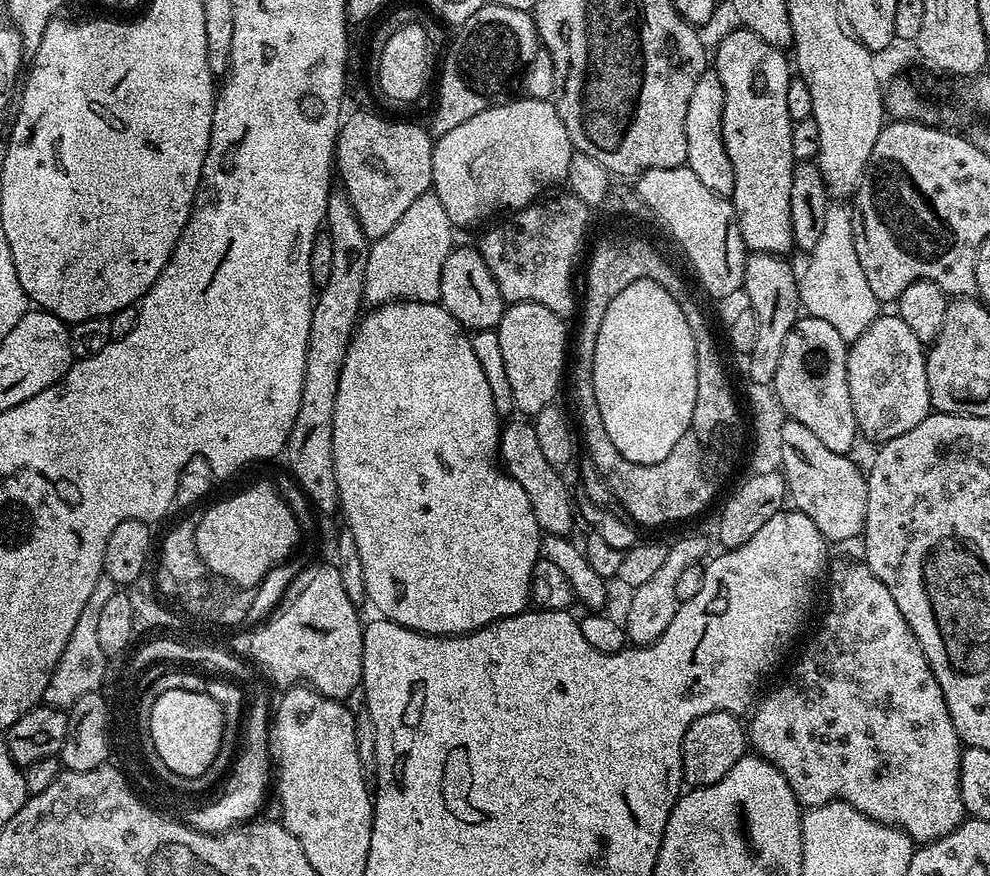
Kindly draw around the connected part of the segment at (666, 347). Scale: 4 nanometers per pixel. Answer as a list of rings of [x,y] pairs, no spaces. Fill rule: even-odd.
[[[638,280],[630,283],[624,290],[610,302],[606,309],[605,317],[602,318],[600,329],[598,330],[598,342],[594,346],[593,362],[593,388],[594,398],[602,414],[603,425],[610,434],[610,439],[614,446],[618,448],[618,453],[624,458],[630,459],[638,464],[650,464],[661,462],[666,458],[670,450],[682,439],[689,435],[691,426],[690,417],[693,415],[694,403],[692,402],[692,391],[698,387],[698,374],[696,373],[696,351],[694,350],[694,334],[690,330],[690,322],[682,314],[682,307],[670,296],[670,294],[658,282],[652,280]]]

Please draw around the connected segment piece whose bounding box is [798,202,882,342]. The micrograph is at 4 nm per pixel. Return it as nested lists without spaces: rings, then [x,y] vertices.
[[[829,203],[822,235],[814,250],[807,253],[808,265],[804,273],[799,273],[798,283],[801,309],[809,316],[822,318],[822,322],[830,322],[844,340],[851,342],[857,340],[881,315],[882,302],[874,290],[870,290],[862,262],[858,262],[853,213],[849,209],[847,212],[840,204],[843,203]]]

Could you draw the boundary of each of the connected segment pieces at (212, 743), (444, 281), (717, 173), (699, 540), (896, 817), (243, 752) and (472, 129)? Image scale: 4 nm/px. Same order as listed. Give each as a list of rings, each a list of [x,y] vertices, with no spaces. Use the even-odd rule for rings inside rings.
[[[168,690],[154,702],[149,714],[149,730],[153,736],[154,748],[158,752],[165,766],[174,775],[192,779],[195,776],[206,774],[206,770],[214,762],[222,742],[224,730],[223,710],[214,698],[210,698],[207,692],[196,693],[194,690]]]
[[[453,247],[446,262],[442,262],[439,303],[466,330],[481,332],[499,324],[506,302],[498,290],[498,282],[494,282],[494,274],[490,274],[490,266],[486,266],[486,258],[482,258],[479,247]]]
[[[714,70],[706,71],[698,82],[686,106],[686,158],[687,168],[714,194],[731,197],[734,190],[734,166],[730,166],[730,154],[726,154],[726,142],[722,138],[722,110],[726,106],[726,90],[722,78]]]
[[[684,536],[681,540],[671,541],[668,544],[668,553],[664,565],[656,571],[642,586],[631,589],[628,600],[628,609],[622,615],[624,632],[633,645],[643,646],[653,644],[658,637],[674,622],[674,614],[678,607],[676,587],[682,570],[700,564],[709,555],[708,540],[704,536]]]
[[[863,562],[857,564],[836,564],[827,573],[828,576],[828,609],[820,620],[820,629],[816,637],[805,646],[796,660],[796,665],[788,672],[788,677],[777,688],[759,697],[758,703],[751,709],[752,721],[747,721],[746,735],[754,749],[755,755],[768,760],[790,782],[790,790],[794,790],[794,798],[805,809],[817,808],[828,804],[831,800],[841,800],[854,810],[866,814],[879,824],[888,824],[891,828],[899,828],[914,842],[928,844],[931,840],[942,838],[953,832],[966,819],[964,803],[960,797],[960,753],[962,745],[954,730],[954,722],[950,722],[950,714],[946,710],[946,698],[942,698],[942,688],[930,670],[930,662],[926,662],[926,654],[922,654],[922,646],[918,646],[918,638],[910,630],[906,618],[898,610],[886,586],[878,582],[878,578]]]
[[[267,681],[254,682],[245,691],[245,701],[247,706],[244,710],[244,725],[242,728],[242,741],[240,744],[239,752],[233,761],[229,774],[225,777],[225,785],[228,784],[228,789],[224,794],[220,795],[217,800],[212,800],[209,804],[201,806],[197,812],[192,812],[186,817],[188,827],[195,828],[198,832],[206,832],[209,834],[219,834],[221,832],[231,831],[241,823],[251,821],[259,812],[260,808],[263,809],[268,794],[266,790],[270,788],[272,780],[272,763],[271,752],[269,750],[269,734],[271,732],[271,713],[272,701],[270,702],[271,687]]]
[[[505,99],[491,108],[482,110],[482,114],[474,114],[474,118],[466,118],[454,130],[446,130],[446,134],[435,137],[432,145],[432,187],[438,194],[438,202],[446,209],[446,218],[457,229],[468,228],[479,220],[495,214],[499,208],[519,210],[543,197],[555,184],[563,185],[568,179],[570,158],[574,151],[570,134],[566,134],[566,126],[562,126],[562,118],[558,114],[552,100]]]

